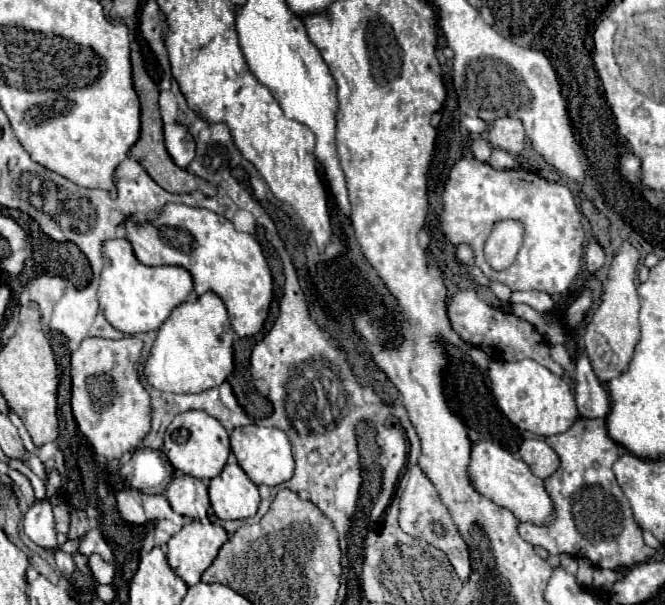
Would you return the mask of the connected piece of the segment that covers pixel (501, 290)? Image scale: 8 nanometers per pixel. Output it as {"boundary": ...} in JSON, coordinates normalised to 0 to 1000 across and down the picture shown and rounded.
{"boundary":[[[738,463],[738,466],[735,466],[735,476],[738,476],[738,483],[741,483],[753,499],[765,499],[765,493],[768,493],[768,476],[762,476],[759,469],[753,469],[753,466],[747,466],[747,463]]]}

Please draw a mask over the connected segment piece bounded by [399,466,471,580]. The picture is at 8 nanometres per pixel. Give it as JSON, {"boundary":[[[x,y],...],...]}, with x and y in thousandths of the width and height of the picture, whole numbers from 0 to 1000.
{"boundary":[[[621,770],[615,777],[615,797],[612,797],[612,807],[603,820],[600,840],[603,840],[603,850],[600,850],[603,876],[624,886],[624,889],[636,889],[648,902],[666,909],[672,916],[672,922],[678,926],[687,952],[693,959],[702,959],[708,952],[708,926],[705,926],[702,899],[693,889],[687,869],[681,866],[681,856],[675,853],[675,843],[669,840],[669,833],[663,833],[663,823],[657,820],[657,807],[651,807],[651,797],[645,793],[645,787],[639,787],[639,780],[633,780],[630,770]]]}

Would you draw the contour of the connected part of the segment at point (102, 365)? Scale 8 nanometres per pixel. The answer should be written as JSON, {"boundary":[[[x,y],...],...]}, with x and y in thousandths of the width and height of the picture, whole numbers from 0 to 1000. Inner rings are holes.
{"boundary":[[[185,555],[179,562],[161,559],[128,559],[122,572],[107,585],[108,658],[107,673],[119,711],[137,731],[143,747],[161,760],[182,757],[203,744],[227,707],[227,671],[224,651],[215,645],[206,618],[206,595],[215,565],[206,555]]]}

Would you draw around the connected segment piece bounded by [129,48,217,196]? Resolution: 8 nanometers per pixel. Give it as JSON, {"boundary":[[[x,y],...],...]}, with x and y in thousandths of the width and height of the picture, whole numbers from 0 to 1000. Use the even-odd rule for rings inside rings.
{"boundary":[[[200,79],[197,86],[197,106],[200,106],[200,136],[203,136],[203,149],[209,155],[209,165],[212,165],[212,228],[206,231],[206,238],[197,245],[194,258],[200,258],[218,281],[221,288],[242,307],[248,311],[251,317],[257,321],[284,321],[284,317],[293,317],[305,307],[305,321],[308,324],[323,324],[326,321],[326,311],[323,307],[314,307],[308,298],[302,298],[299,291],[290,291],[287,284],[281,284],[278,278],[269,278],[266,271],[260,271],[248,238],[245,238],[245,202],[242,202],[242,188],[239,188],[239,145],[236,139],[224,129],[224,122],[218,119],[215,112],[215,96],[209,89],[206,79]]]}

